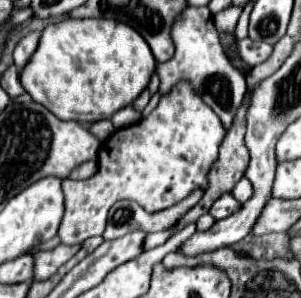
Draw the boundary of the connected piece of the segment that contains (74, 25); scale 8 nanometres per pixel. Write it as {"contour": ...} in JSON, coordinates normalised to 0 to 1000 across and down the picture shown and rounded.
{"contour":[[[216,60],[150,87],[130,154],[70,235],[83,309],[203,403],[309,416],[429,356],[495,282],[515,195],[462,107],[355,60]]]}

